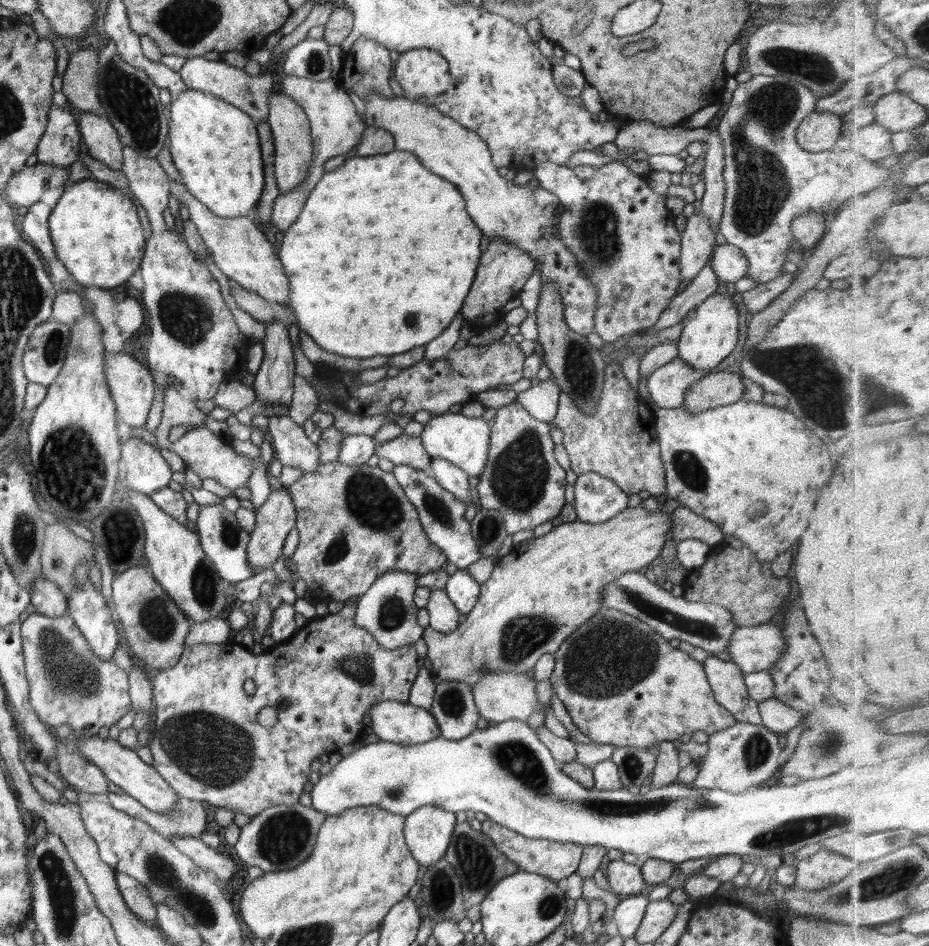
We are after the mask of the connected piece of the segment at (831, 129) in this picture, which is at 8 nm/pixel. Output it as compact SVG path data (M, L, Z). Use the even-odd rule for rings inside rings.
M811 112L800 122L796 140L808 152L824 152L842 144L844 128L841 115L831 112Z

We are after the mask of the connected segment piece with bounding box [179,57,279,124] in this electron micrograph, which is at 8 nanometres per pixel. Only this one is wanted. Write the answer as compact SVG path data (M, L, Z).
M202 57L187 58L186 64L182 66L179 74L188 89L203 91L241 108L250 115L256 124L267 120L269 115L268 102L279 77L279 72L274 67L265 66L260 74L250 76L244 71L244 68L230 67L221 61L214 62Z

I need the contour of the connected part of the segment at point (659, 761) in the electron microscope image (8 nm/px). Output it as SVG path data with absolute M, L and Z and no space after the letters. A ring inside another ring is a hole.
M663 740L655 747L656 766L652 771L647 786L660 788L677 781L680 772L679 754L677 743Z

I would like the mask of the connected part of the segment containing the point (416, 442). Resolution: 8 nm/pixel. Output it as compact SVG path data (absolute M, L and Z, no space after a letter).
M402 433L394 440L389 440L383 446L376 448L376 454L379 458L390 460L396 466L406 465L422 470L428 476L433 476L433 470L430 468L431 456L423 447L420 437L408 436Z

